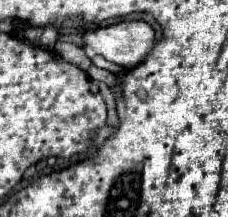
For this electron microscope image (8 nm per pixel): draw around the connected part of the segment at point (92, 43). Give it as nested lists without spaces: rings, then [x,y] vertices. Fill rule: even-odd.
[[[133,20],[87,30],[83,40],[87,48],[101,54],[105,60],[123,68],[133,68],[143,62],[155,46],[155,30],[145,20]]]

